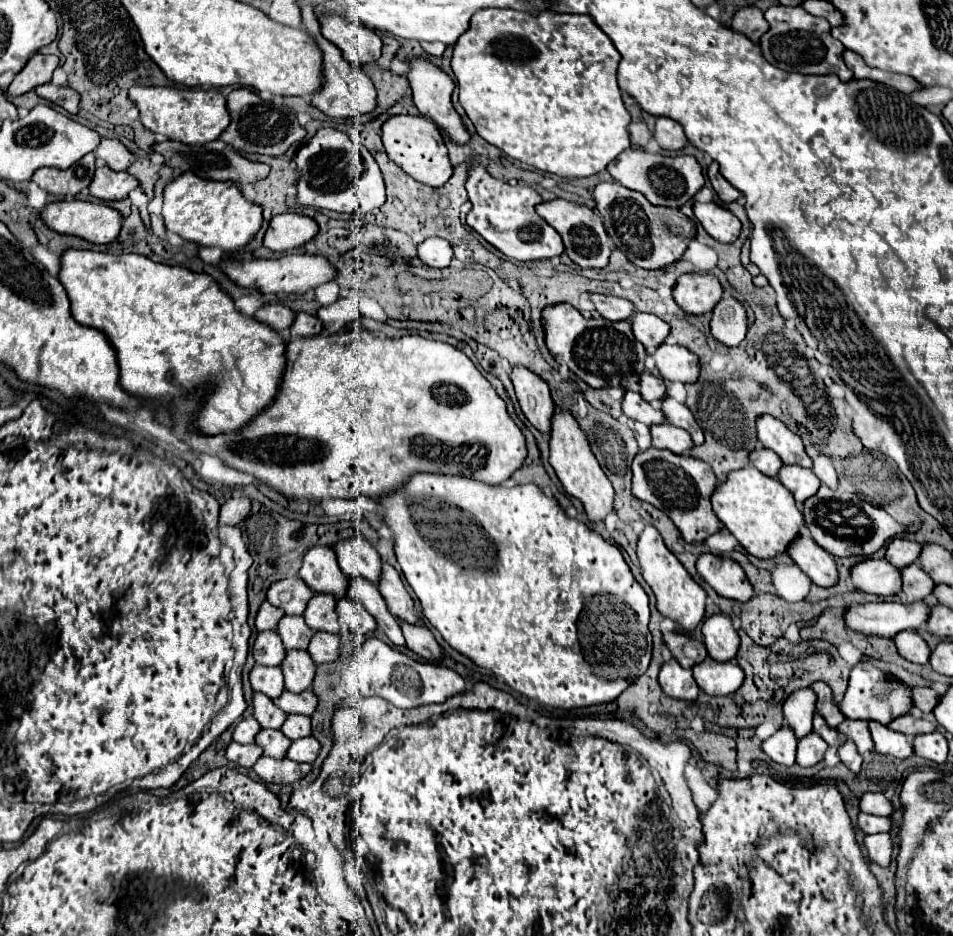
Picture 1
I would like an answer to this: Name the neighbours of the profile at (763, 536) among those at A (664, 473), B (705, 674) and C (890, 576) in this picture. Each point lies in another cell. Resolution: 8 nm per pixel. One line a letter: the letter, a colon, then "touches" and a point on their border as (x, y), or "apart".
A: touches (713, 507)
B: apart
C: apart

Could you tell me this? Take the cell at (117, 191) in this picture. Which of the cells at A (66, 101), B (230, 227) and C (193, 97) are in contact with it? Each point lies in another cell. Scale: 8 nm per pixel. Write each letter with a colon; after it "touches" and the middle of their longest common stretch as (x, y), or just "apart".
A: apart
B: apart
C: apart

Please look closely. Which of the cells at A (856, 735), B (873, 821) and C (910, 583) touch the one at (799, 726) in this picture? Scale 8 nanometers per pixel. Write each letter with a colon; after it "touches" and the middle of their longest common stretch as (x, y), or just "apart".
A: apart
B: apart
C: apart

